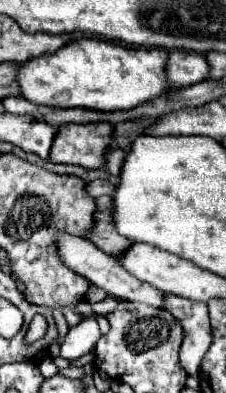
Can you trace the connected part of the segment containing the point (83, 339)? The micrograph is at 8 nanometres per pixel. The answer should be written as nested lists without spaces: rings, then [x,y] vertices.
[[[84,319],[80,325],[76,325],[68,331],[66,339],[60,345],[60,355],[64,359],[74,361],[74,359],[90,353],[100,337],[102,337],[102,333],[100,333],[96,319]]]

